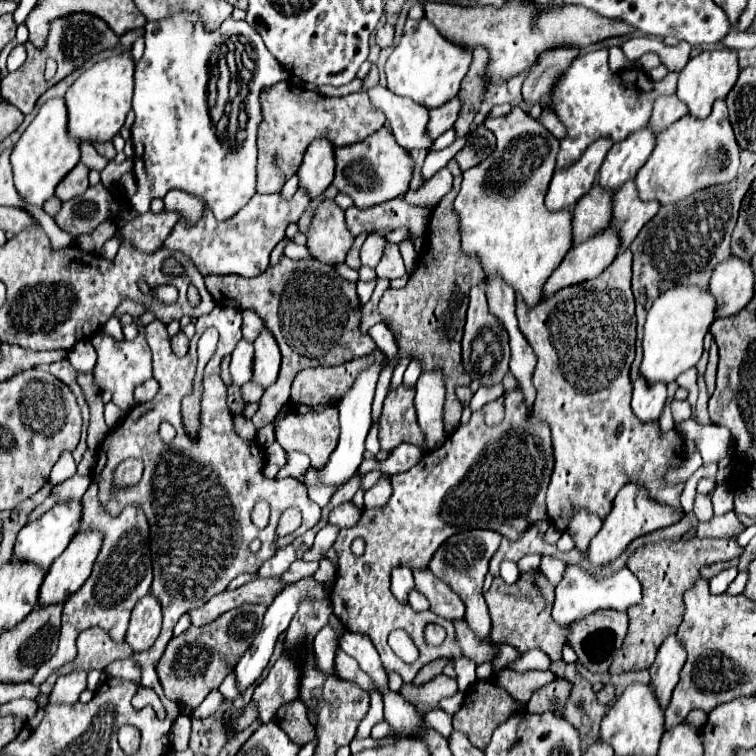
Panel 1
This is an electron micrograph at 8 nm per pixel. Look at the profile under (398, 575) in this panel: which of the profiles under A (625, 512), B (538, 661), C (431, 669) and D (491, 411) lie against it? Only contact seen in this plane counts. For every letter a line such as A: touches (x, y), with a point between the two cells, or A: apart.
A: apart
B: apart
C: apart
D: apart

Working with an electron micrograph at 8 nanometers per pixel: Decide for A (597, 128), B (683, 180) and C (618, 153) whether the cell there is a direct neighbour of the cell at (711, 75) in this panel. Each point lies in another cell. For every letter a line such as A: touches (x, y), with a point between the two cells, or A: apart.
A: touches (676, 83)
B: touches (710, 111)
C: apart

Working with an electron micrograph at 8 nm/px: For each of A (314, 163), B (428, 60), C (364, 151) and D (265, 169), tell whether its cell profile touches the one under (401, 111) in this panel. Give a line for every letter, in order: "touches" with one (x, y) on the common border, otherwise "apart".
A: apart
B: touches (407, 97)
C: touches (397, 141)
D: touches (373, 104)

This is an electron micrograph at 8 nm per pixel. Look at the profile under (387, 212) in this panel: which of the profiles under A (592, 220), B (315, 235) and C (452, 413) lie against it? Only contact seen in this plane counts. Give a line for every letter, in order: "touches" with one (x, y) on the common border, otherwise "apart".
A: apart
B: touches (347, 226)
C: touches (429, 222)

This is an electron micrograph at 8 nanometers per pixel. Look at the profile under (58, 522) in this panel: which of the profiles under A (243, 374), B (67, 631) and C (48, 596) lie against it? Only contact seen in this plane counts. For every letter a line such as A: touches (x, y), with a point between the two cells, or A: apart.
A: apart
B: touches (81, 515)
C: touches (62, 551)

